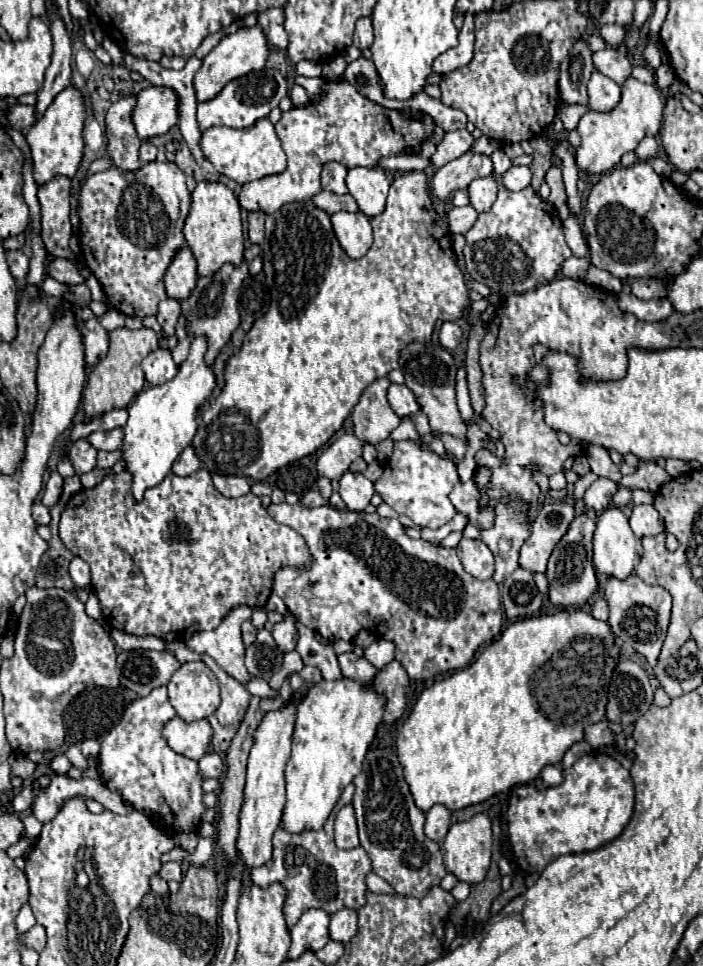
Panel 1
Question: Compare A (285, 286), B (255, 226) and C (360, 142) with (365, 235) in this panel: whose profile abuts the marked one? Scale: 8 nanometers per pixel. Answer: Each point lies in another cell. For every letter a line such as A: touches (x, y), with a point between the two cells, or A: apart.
A: touches (341, 245)
B: apart
C: apart

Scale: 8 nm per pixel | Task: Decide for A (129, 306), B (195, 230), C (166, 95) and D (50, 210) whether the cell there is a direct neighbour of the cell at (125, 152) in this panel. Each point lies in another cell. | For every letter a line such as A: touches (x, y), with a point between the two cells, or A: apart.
A: touches (127, 170)
B: apart
C: touches (133, 121)
D: apart

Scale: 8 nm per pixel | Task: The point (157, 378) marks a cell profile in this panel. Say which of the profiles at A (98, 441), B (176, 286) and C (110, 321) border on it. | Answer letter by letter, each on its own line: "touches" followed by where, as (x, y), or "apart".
A: apart
B: apart
C: apart

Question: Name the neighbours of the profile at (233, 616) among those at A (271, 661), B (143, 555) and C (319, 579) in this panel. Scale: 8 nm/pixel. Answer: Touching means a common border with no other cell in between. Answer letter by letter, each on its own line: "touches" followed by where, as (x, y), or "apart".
A: touches (245, 663)
B: touches (221, 621)
C: apart

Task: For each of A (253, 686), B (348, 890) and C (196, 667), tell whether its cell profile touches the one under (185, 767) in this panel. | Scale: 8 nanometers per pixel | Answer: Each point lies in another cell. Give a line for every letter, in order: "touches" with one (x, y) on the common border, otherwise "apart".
A: apart
B: apart
C: touches (169, 700)

